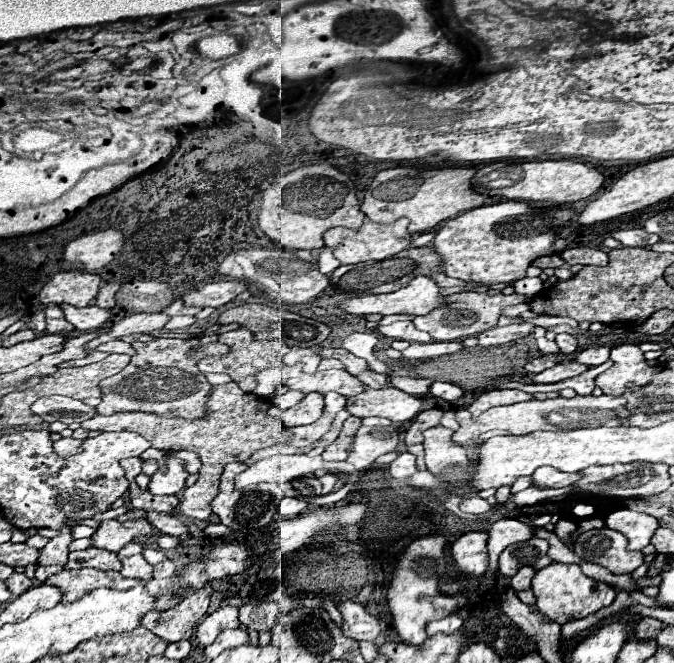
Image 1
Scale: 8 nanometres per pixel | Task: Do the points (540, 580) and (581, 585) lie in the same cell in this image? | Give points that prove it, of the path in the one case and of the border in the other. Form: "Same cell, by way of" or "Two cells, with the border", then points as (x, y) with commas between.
Same cell, by way of (566, 579)

